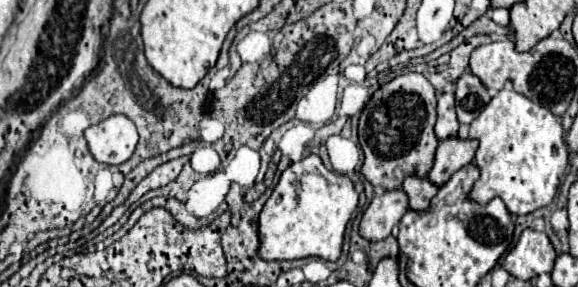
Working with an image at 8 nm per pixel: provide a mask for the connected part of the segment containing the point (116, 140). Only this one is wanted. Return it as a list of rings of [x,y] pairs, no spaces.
[[[122,114],[110,116],[86,130],[90,154],[104,164],[124,164],[132,158],[138,132],[132,120]]]

